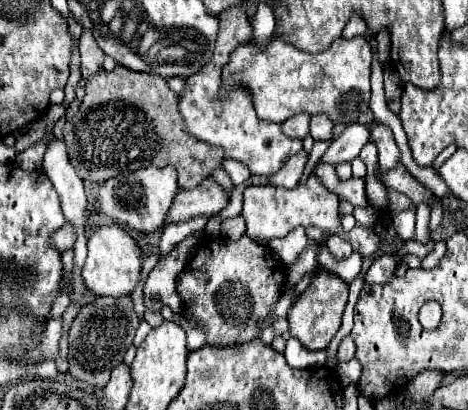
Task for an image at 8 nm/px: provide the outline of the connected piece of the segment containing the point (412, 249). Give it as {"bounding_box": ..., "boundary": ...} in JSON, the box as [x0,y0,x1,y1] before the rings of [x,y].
{"bounding_box":[392,239,435,262],"boundary":[[[429,239],[425,246],[413,240],[408,240],[406,246],[398,248],[398,250],[394,250],[392,254],[394,254],[396,262],[398,262],[398,260],[402,260],[402,256],[404,256],[406,253],[415,254],[415,256],[423,259],[430,251],[433,250],[434,245],[435,242],[432,239]]]}

